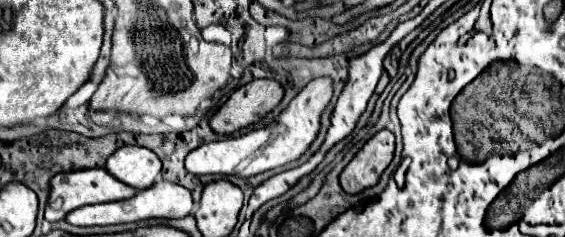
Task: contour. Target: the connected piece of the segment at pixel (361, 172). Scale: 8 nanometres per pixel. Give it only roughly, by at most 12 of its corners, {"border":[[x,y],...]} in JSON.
{"border":[[376,133],[346,165],[346,193],[374,187],[394,157],[394,133]]}

